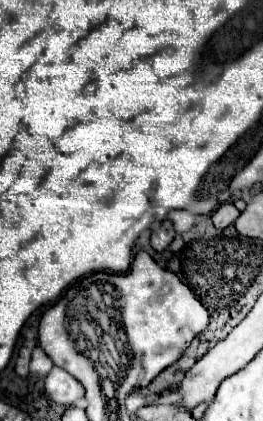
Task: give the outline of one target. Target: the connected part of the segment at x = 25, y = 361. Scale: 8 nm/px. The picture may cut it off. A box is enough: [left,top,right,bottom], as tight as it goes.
[16,346,32,376]

